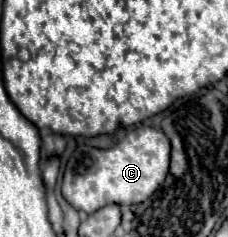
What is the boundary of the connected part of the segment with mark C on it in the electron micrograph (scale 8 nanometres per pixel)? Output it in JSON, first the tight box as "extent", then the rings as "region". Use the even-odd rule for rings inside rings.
{"extent":[61,126,169,214],"region":[[[149,126],[133,128],[121,142],[107,150],[81,146],[67,160],[61,194],[75,210],[87,214],[107,204],[141,204],[165,180],[169,172],[169,150],[167,136]]]}

